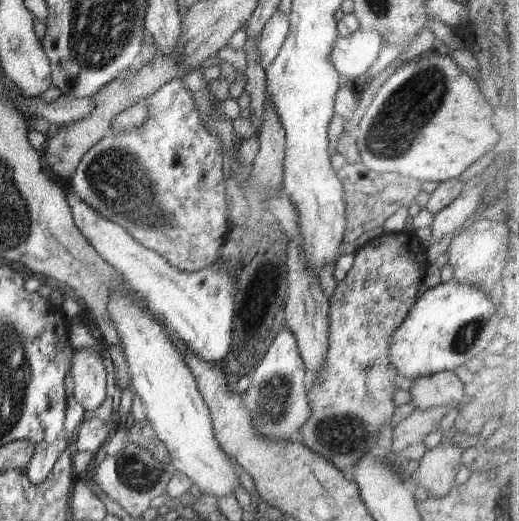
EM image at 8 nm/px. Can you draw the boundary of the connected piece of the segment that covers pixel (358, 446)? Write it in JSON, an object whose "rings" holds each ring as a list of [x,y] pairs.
{"rings":[[[411,229],[373,234],[353,253],[354,264],[348,274],[336,282],[333,297],[329,299],[329,349],[317,377],[309,378],[308,402],[312,410],[309,419],[300,427],[300,435],[307,448],[325,457],[341,471],[351,469],[365,455],[375,452],[379,430],[391,422],[395,413],[396,405],[392,399],[393,391],[399,389],[399,380],[388,364],[387,352],[395,330],[418,299],[417,291],[424,283],[428,265],[426,250]]]}

